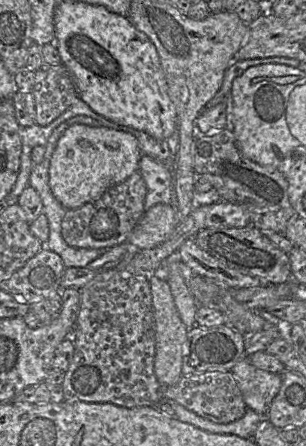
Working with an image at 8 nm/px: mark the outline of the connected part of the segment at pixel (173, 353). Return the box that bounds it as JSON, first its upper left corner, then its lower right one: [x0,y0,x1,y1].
[149,274,188,386]

